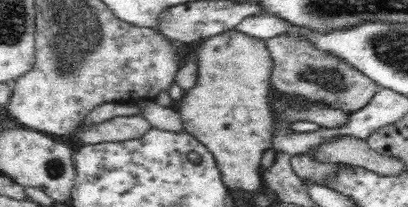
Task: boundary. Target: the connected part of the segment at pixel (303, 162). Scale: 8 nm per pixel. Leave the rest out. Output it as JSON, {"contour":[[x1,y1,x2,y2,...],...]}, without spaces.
{"contour":[[313,151,290,156,293,170,313,186,333,189,343,172,357,174,359,167,339,161,323,161]]}

